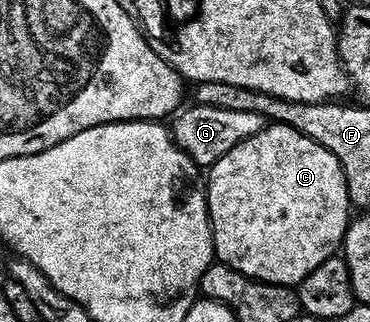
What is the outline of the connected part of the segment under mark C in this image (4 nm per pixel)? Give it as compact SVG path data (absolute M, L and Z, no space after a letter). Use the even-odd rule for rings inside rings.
M267 123L266 127L261 128L256 134L252 134L252 138L244 138L244 142L232 146L232 150L228 150L228 154L224 154L217 162L209 165L204 183L217 263L226 264L232 270L236 270L248 278L263 280L269 284L297 286L304 278L308 278L308 274L312 274L312 270L316 270L316 266L320 266L320 262L324 262L341 249L342 240L346 236L346 228L352 219L352 205L341 162L328 150L324 150L324 146L320 146L320 142L308 138L300 130L293 128L291 124Z

